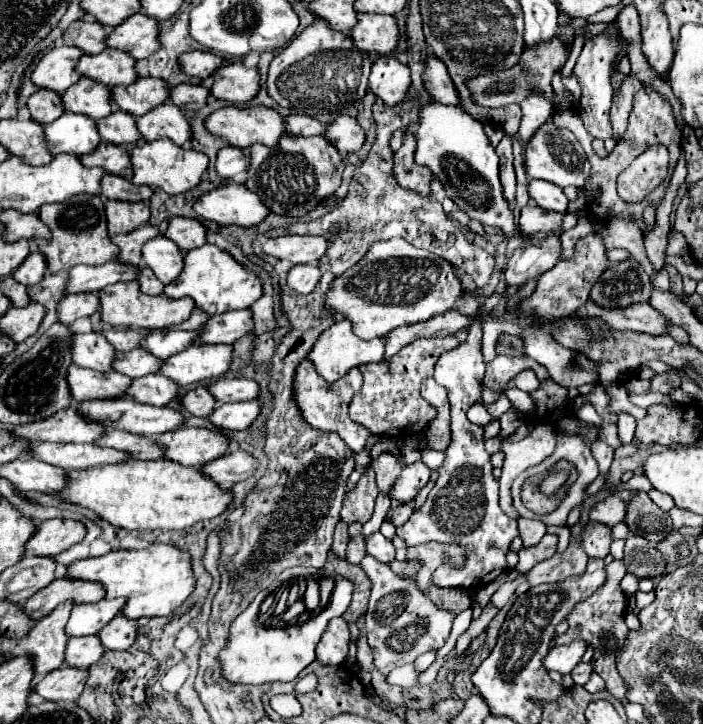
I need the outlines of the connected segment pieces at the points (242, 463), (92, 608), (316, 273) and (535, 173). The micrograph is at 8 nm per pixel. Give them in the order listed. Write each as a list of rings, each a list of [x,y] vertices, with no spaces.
[[[236,450],[228,456],[220,456],[220,460],[212,460],[210,464],[202,466],[200,470],[208,478],[212,478],[216,484],[222,484],[222,482],[236,484],[240,480],[250,478],[252,472],[256,470],[256,466],[258,466],[256,458],[252,458],[244,450]]]
[[[100,600],[96,604],[74,604],[72,616],[66,624],[68,636],[90,636],[98,634],[124,606],[126,600]]]
[[[302,264],[302,266],[292,266],[292,270],[288,272],[288,286],[298,292],[298,294],[310,294],[314,290],[314,286],[320,280],[320,270],[318,266],[310,266],[310,264]]]
[[[552,120],[542,124],[542,128],[538,128],[538,132],[534,132],[534,136],[530,138],[530,144],[524,150],[524,168],[530,178],[548,180],[562,188],[564,186],[576,186],[576,188],[584,186],[590,176],[590,162],[582,146],[578,144],[576,136],[570,130],[556,128]]]

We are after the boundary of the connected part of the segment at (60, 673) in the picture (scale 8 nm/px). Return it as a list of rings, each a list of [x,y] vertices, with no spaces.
[[[62,666],[46,674],[34,686],[34,692],[38,692],[44,700],[50,700],[50,702],[64,702],[64,700],[76,702],[84,690],[86,678],[88,678],[86,670]]]

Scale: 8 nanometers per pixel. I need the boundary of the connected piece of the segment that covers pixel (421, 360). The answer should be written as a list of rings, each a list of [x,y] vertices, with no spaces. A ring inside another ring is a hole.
[[[454,336],[446,338],[420,338],[402,348],[398,354],[394,354],[390,360],[364,364],[360,368],[364,376],[362,390],[358,396],[352,398],[350,404],[350,418],[364,428],[368,428],[372,434],[390,434],[390,436],[402,436],[408,430],[408,436],[414,436],[428,428],[428,422],[434,420],[436,408],[428,404],[420,396],[420,384],[434,374],[434,366],[438,362],[438,356],[446,350],[456,348],[460,342]]]

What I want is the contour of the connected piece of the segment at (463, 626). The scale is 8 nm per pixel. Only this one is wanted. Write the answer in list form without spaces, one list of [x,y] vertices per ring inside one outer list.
[[[468,608],[455,617],[451,633],[448,640],[446,641],[446,646],[438,650],[438,658],[446,656],[446,654],[448,654],[448,652],[454,648],[457,638],[466,631],[471,623],[472,611],[472,608]]]

